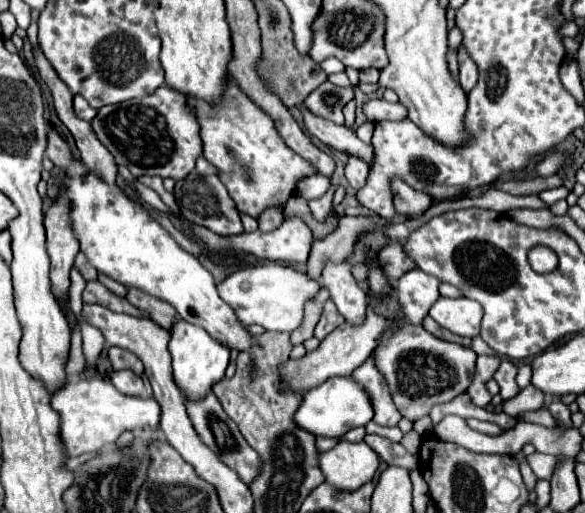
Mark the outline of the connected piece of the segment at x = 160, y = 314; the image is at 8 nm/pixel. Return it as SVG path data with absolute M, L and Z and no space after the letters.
M128 289L126 299L140 311L148 313L148 317L152 317L152 321L156 321L162 329L172 329L174 323L174 315L176 311L172 311L172 307L164 301L158 301L154 297L150 297L148 293L142 293L140 289Z

